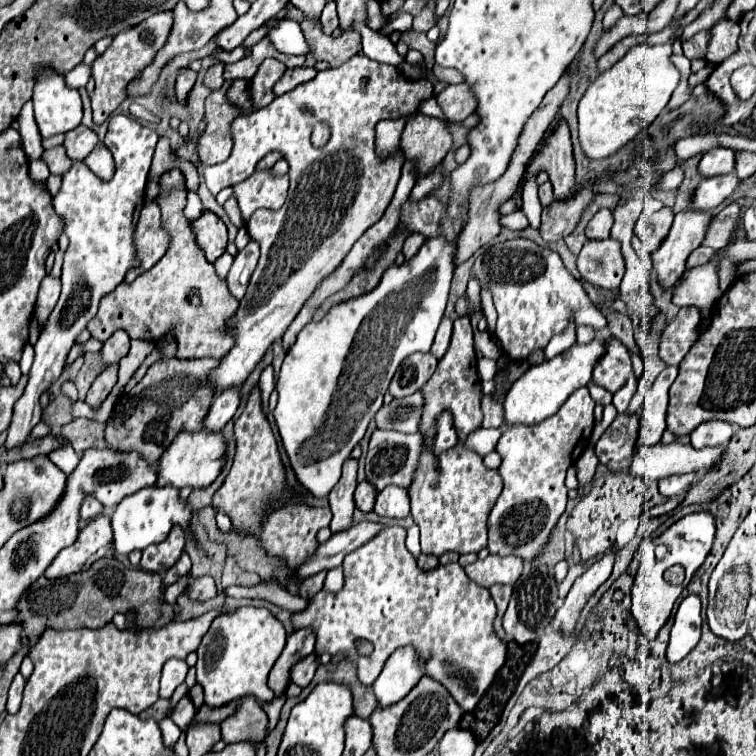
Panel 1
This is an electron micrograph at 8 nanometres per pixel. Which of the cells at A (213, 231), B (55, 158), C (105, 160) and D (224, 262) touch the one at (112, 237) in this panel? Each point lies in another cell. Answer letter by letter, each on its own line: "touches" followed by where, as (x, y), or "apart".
A: apart
B: touches (69, 169)
C: touches (95, 173)
D: apart

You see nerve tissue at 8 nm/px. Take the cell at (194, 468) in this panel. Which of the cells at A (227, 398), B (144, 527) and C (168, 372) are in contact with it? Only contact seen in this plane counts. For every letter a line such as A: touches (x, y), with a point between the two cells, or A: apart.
A: touches (210, 432)
B: touches (166, 486)
C: touches (175, 438)

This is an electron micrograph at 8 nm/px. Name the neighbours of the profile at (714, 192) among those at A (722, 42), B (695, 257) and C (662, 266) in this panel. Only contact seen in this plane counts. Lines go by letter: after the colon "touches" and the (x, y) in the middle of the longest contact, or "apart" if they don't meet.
A: apart
B: apart
C: touches (699, 210)

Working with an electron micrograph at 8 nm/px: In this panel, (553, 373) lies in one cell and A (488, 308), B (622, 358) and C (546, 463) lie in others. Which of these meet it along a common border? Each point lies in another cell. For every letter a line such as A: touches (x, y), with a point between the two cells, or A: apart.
A: apart
B: touches (597, 361)
C: touches (548, 416)

